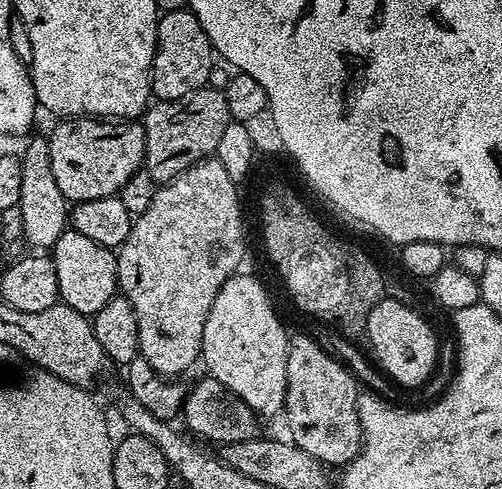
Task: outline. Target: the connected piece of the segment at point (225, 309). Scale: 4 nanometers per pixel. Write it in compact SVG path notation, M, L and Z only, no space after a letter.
M237 272L222 284L210 316L206 316L206 328L202 332L200 352L202 362L208 365L207 373L217 378L234 396L238 396L258 416L264 414L279 415L286 400L286 356L288 355L289 331L284 331L272 302L268 299L268 290L256 278L245 272Z

